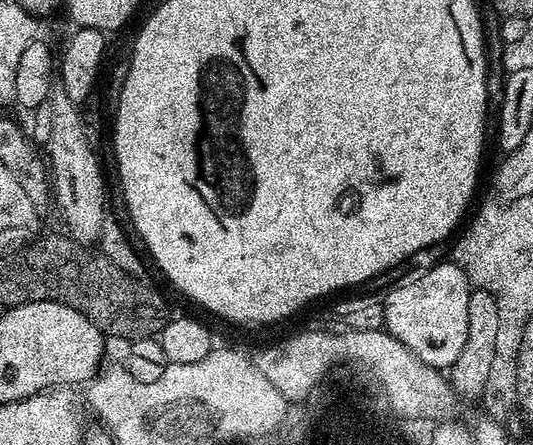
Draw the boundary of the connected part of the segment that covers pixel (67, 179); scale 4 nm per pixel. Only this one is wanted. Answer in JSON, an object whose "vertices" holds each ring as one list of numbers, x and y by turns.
{"vertices":[[60,84,51,89,48,99,52,104,52,129,46,145,48,164,52,175,55,201,60,204,65,229,69,237,82,245,95,245,106,219,106,188,104,174,95,154,94,145,86,136,81,109]]}

